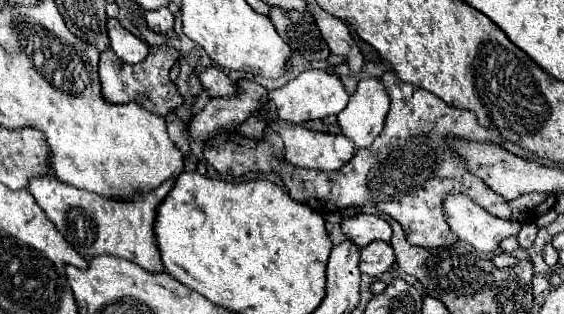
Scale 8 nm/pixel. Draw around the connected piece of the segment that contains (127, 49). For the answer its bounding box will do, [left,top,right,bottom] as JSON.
[106,18,148,64]

